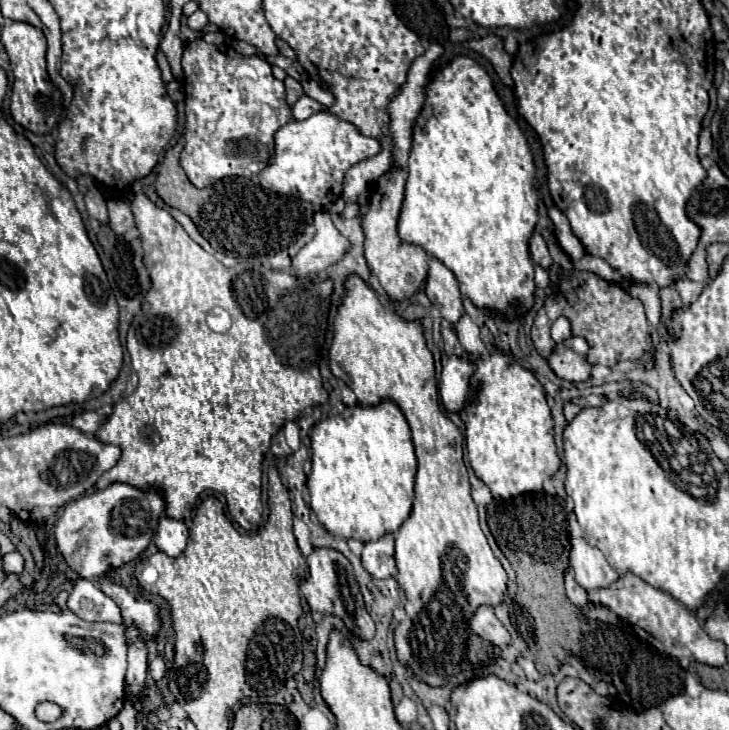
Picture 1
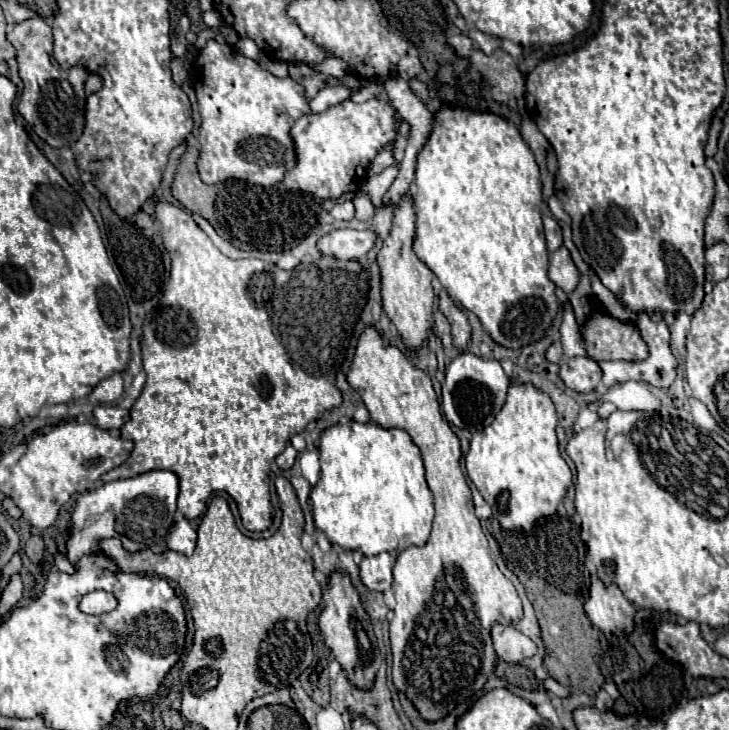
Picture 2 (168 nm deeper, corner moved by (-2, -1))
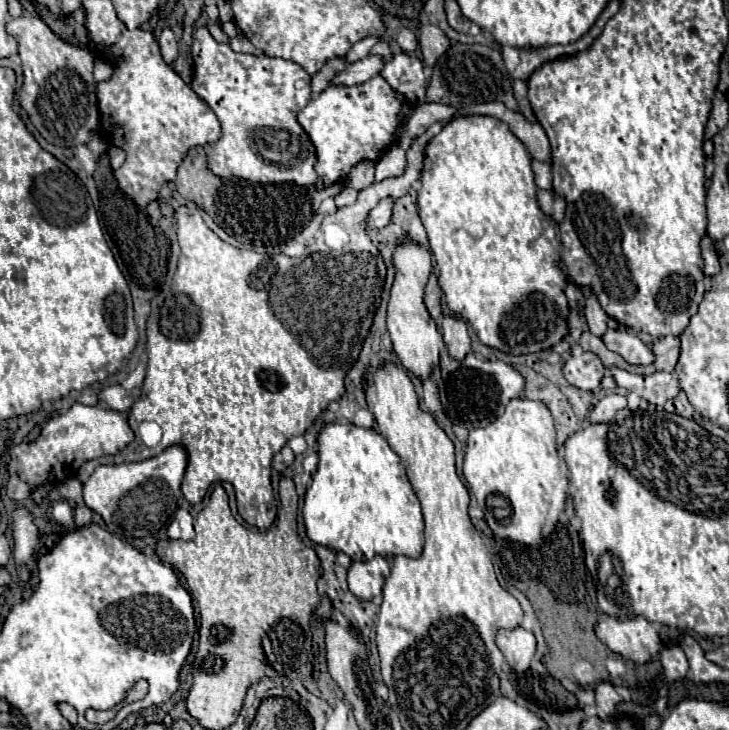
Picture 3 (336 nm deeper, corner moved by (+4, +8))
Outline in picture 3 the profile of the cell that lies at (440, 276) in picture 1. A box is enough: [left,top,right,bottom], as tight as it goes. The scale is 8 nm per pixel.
[442,315,470,359]

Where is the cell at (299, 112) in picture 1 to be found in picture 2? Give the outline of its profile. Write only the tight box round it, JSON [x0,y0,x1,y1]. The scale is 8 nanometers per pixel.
[310,86,358,112]

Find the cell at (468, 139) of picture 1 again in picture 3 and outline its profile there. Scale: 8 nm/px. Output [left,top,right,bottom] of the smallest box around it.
[418,115,568,355]

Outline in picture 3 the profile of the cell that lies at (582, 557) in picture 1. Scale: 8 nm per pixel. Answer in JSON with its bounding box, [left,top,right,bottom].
[594,611,662,663]

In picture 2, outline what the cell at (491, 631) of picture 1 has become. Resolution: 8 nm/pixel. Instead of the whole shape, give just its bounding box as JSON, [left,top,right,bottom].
[492,624,538,664]

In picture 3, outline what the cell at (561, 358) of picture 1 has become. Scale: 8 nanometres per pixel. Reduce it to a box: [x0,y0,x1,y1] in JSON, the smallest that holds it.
[562,353,604,391]

